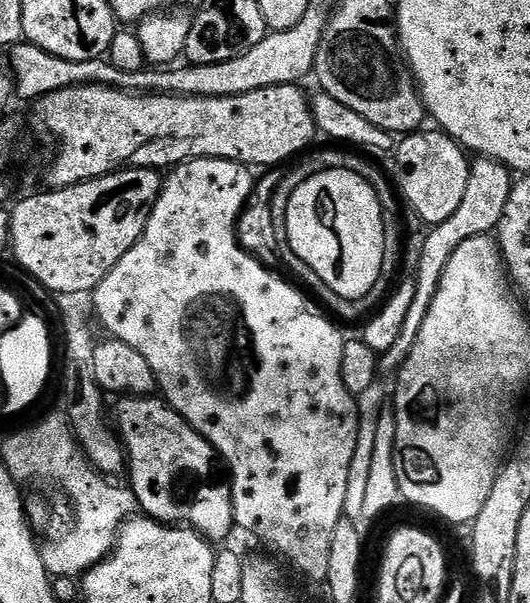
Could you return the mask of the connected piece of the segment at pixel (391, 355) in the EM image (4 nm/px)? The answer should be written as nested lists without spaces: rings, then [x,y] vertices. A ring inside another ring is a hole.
[[[477,158],[469,166],[466,193],[462,196],[462,205],[454,209],[454,213],[446,221],[435,224],[432,231],[424,239],[420,247],[420,256],[416,259],[416,276],[414,282],[414,302],[406,313],[406,322],[402,325],[402,333],[398,341],[394,341],[391,349],[386,349],[379,356],[380,371],[396,373],[403,367],[406,357],[410,357],[410,349],[414,349],[414,341],[418,337],[418,329],[422,329],[422,321],[426,321],[426,313],[430,313],[430,305],[434,301],[434,293],[438,293],[438,285],[442,281],[442,273],[458,245],[462,241],[470,241],[470,237],[478,237],[495,232],[502,221],[502,213],[506,213],[506,201],[510,201],[510,193],[514,182],[513,172],[503,163],[495,159]]]

